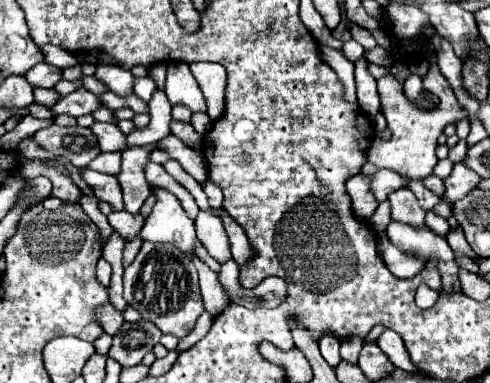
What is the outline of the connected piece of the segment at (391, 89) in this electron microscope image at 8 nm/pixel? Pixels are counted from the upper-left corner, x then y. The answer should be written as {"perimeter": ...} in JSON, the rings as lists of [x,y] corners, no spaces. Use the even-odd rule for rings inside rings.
{"perimeter":[[[433,55],[432,59],[431,68],[423,78],[423,84],[426,84],[427,91],[431,91],[433,95],[441,95],[441,103],[439,103],[439,107],[435,107],[431,111],[423,111],[417,115],[415,113],[399,113],[397,79],[393,75],[387,75],[387,77],[377,81],[377,89],[379,89],[379,97],[381,97],[381,109],[383,109],[383,115],[387,119],[387,127],[391,129],[391,139],[389,141],[375,141],[367,151],[367,159],[371,163],[375,163],[377,167],[397,171],[409,179],[425,179],[429,173],[433,173],[433,167],[437,163],[437,155],[435,155],[437,137],[443,133],[443,129],[447,125],[469,119],[469,113],[459,105],[451,85],[441,75],[436,55]],[[415,119],[417,119],[417,123],[415,123]]]}

